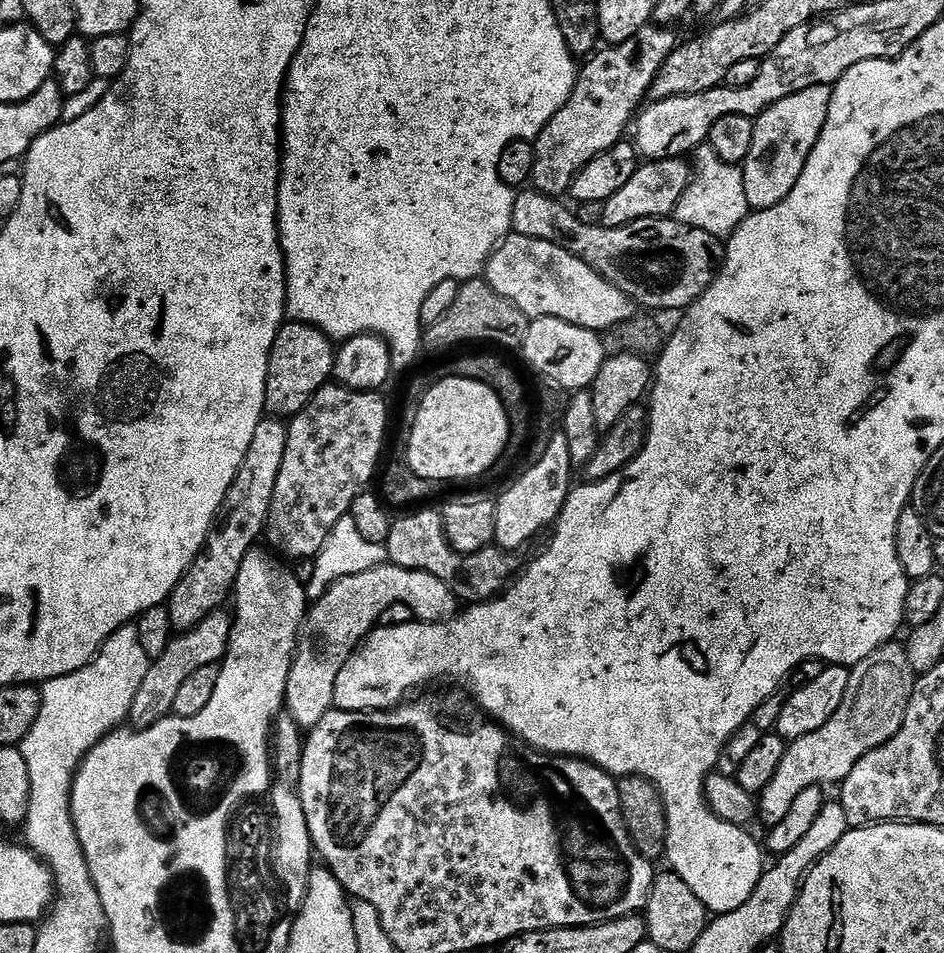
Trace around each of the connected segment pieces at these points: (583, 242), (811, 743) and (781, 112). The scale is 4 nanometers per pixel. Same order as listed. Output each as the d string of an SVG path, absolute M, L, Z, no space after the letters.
M520 190L516 192L516 201L514 202L514 214L512 215L512 232L518 236L529 236L530 238L538 238L542 242L554 242L554 246L562 246L562 250L570 250L570 254L574 254L578 258L582 258L582 262L586 262L586 266L590 266L595 272L600 274L602 278L606 278L606 282L610 282L618 290L622 290L622 294L626 294L631 298L633 305L642 307L644 310L652 310L648 308L657 308L660 312L672 312L675 308L679 310L687 310L691 308L692 303L704 293L707 288L716 280L716 275L720 273L720 265L724 262L725 245L722 243L721 237L714 234L706 234L706 230L698 230L694 226L686 226L682 222L678 222L675 218L642 218L638 222L630 222L626 226L618 226L617 228L606 228L603 226L586 226L586 222L578 222L575 211L571 207L563 208L559 199L551 196L543 196L541 192L535 190Z
M900 642L886 644L870 654L870 658L862 658L862 662L851 665L842 706L838 706L834 718L830 718L822 730L814 730L814 734L789 743L786 758L782 758L773 781L758 797L759 819L764 819L768 826L782 822L802 790L843 784L850 770L854 770L870 750L878 750L895 738L902 730L906 706L910 706L917 679L918 674L908 661L907 647Z
M829 85L810 86L810 90L798 90L755 117L754 143L750 145L750 154L742 165L749 209L761 212L778 206L778 202L794 190L794 182L802 178L806 158L810 158L810 150L814 150L814 142L818 142L822 126L826 126L831 97Z

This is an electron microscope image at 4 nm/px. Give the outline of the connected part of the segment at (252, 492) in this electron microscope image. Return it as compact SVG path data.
M280 418L261 419L258 430L254 430L254 442L250 442L250 450L230 486L228 497L224 500L222 519L213 527L208 541L204 544L204 549L196 555L196 561L188 567L187 574L176 583L172 595L166 601L173 629L190 630L202 618L223 609L227 600L229 603L236 587L236 579L242 570L242 558L246 558L250 549L257 547L259 540L256 539L259 536L261 539L265 535L270 514L270 502L274 498L274 482L278 482L278 470L282 470L282 454L286 454L287 437L288 425Z

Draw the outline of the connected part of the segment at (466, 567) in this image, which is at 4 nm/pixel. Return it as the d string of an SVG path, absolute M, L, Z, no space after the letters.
M424 506L409 512L412 512L409 516L404 516L401 520L399 517L392 521L390 538L386 545L391 563L398 565L399 568L434 574L434 578L449 584L453 592L457 594L463 593L464 580L470 579L471 576L476 580L485 580L488 584L495 582L497 552L495 547L476 552L473 556L464 556L450 546L444 529L444 519L441 518L439 511L431 512L428 506Z

